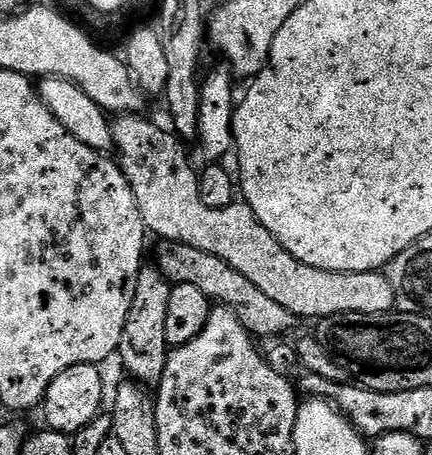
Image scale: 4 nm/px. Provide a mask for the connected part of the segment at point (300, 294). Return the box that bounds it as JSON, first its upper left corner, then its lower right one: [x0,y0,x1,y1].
[111,113,395,320]

